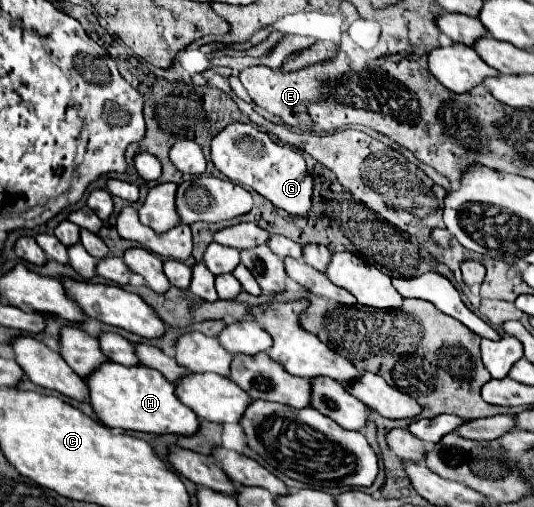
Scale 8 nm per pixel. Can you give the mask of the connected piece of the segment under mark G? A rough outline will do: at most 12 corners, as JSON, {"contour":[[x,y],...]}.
{"contour":[[229,124],[211,160],[231,182],[307,218],[303,156],[251,124]]}

